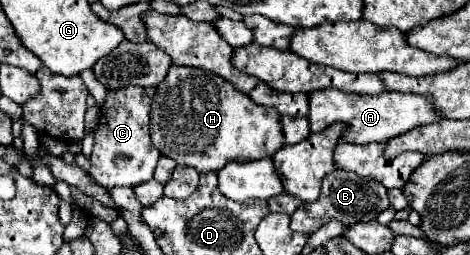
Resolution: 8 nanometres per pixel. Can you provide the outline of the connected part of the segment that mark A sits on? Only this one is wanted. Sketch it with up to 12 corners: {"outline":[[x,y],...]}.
{"outline":[[311,91],[309,125],[349,143],[385,143],[435,111],[409,93]]}

